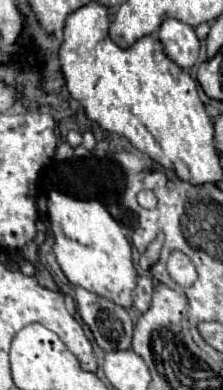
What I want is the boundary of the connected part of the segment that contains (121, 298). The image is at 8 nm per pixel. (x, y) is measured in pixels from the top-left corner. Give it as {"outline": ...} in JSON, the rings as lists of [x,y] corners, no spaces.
{"outline":[[[58,191],[48,195],[48,217],[54,235],[54,255],[60,269],[72,285],[84,287],[100,297],[112,299],[122,307],[132,305],[130,291],[136,283],[136,269],[132,263],[132,245],[124,229],[98,201],[82,201]]]}

